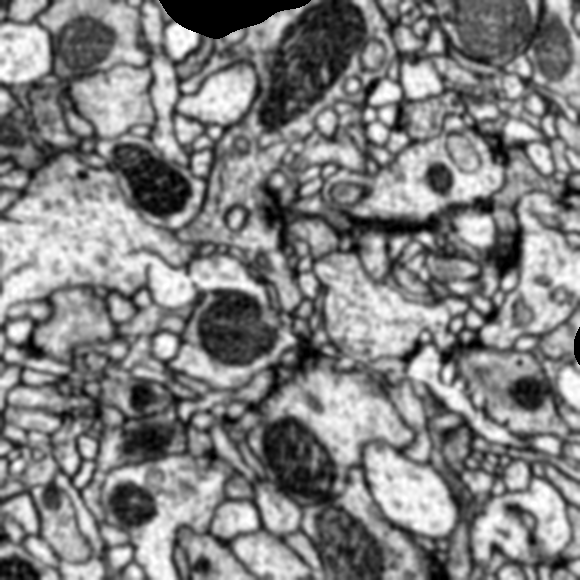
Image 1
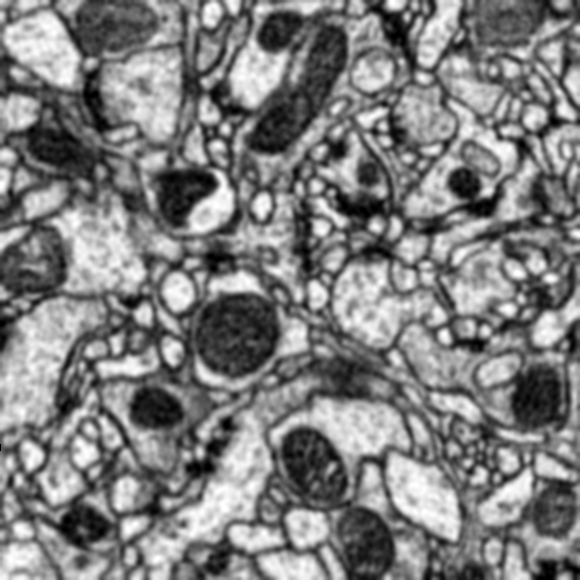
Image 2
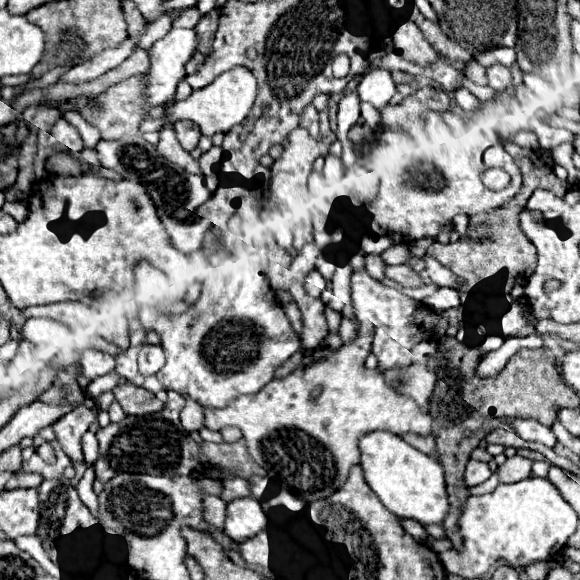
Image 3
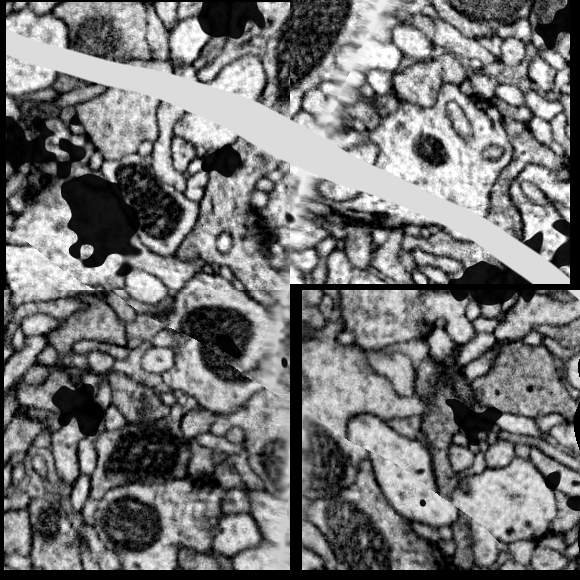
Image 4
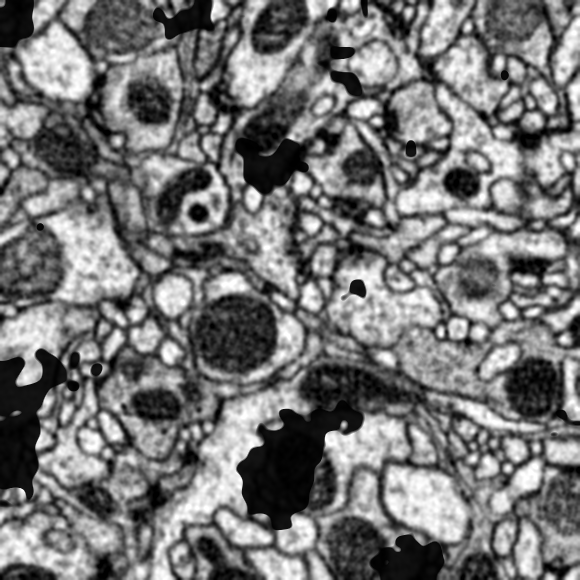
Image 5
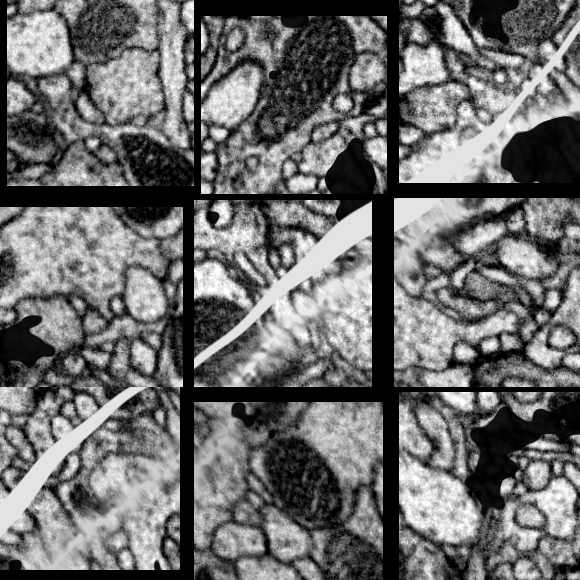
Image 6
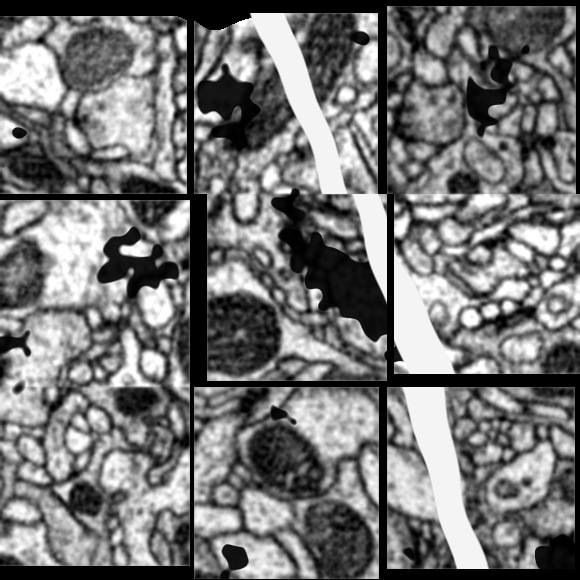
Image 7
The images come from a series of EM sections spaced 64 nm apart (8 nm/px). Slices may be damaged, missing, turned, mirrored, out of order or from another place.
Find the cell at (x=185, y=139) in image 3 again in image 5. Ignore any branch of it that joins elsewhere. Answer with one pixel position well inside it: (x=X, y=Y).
(x=206, y=109)

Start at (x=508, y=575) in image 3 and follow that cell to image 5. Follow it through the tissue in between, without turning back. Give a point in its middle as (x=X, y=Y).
(x=505, y=532)

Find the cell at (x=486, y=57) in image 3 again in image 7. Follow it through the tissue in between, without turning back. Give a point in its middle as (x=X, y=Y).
(x=559, y=59)

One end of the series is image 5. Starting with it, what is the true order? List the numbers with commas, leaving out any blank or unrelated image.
5, 2, 7, 6, 1, 4, 3

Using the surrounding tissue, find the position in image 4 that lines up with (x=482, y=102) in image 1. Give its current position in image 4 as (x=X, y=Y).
(x=482, y=69)

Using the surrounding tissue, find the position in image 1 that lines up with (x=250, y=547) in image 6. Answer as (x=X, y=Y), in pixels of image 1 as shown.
(x=248, y=527)

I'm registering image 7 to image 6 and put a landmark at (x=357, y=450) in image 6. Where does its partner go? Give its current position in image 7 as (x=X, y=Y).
(x=338, y=427)

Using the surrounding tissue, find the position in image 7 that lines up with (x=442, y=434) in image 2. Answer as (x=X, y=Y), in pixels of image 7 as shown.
(x=455, y=413)

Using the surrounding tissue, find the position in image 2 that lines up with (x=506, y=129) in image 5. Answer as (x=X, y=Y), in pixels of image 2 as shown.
(x=507, y=126)

